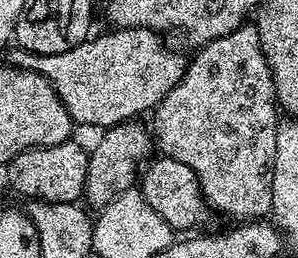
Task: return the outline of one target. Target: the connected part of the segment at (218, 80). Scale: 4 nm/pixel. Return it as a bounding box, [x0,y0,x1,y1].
[152,22,280,222]

